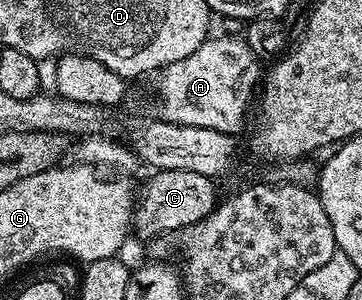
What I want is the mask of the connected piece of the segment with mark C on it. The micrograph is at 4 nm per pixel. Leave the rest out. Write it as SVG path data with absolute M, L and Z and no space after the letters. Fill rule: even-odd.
M169 169L168 171L155 171L152 174L152 179L144 185L143 188L138 188L137 198L133 203L133 231L140 235L143 239L151 239L154 235L159 235L162 231L167 231L170 227L176 227L176 229L182 229L191 226L191 224L196 223L198 219L204 219L207 214L209 214L217 206L217 198L215 199L215 183L216 180L210 175L202 175L201 173L191 173L189 169Z

